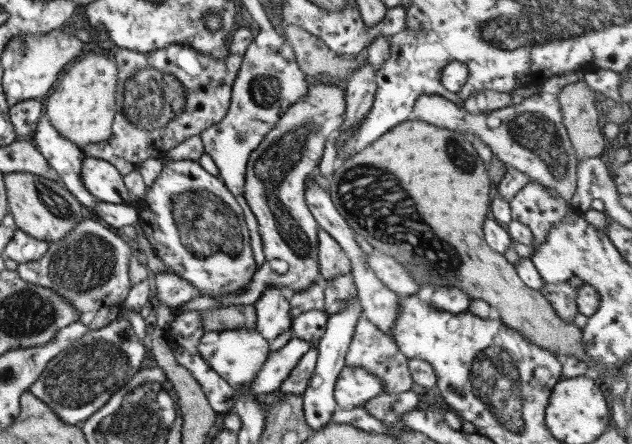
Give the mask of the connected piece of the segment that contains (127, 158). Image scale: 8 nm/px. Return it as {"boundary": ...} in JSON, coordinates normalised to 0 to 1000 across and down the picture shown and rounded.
{"boundary":[[[378,61],[359,92],[359,128],[347,140],[296,101],[271,99],[226,122],[184,104],[179,142],[185,155],[185,239],[176,309],[165,322],[128,331],[128,345],[169,360],[196,396],[217,385],[226,360],[255,360],[267,333],[342,279],[359,255],[364,196],[397,83],[394,65]]]}

